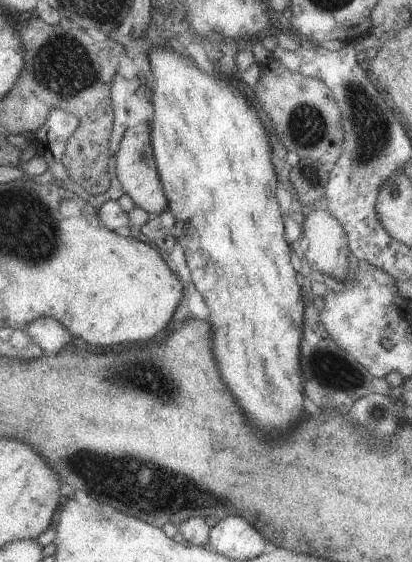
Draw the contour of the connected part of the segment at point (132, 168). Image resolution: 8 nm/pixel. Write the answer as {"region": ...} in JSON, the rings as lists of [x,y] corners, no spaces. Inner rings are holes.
{"region":[[[148,121],[136,124],[124,131],[115,153],[115,173],[123,189],[130,196],[136,207],[148,214],[159,214],[167,210],[167,201],[160,180],[158,179],[152,147],[150,145],[150,125]]]}

